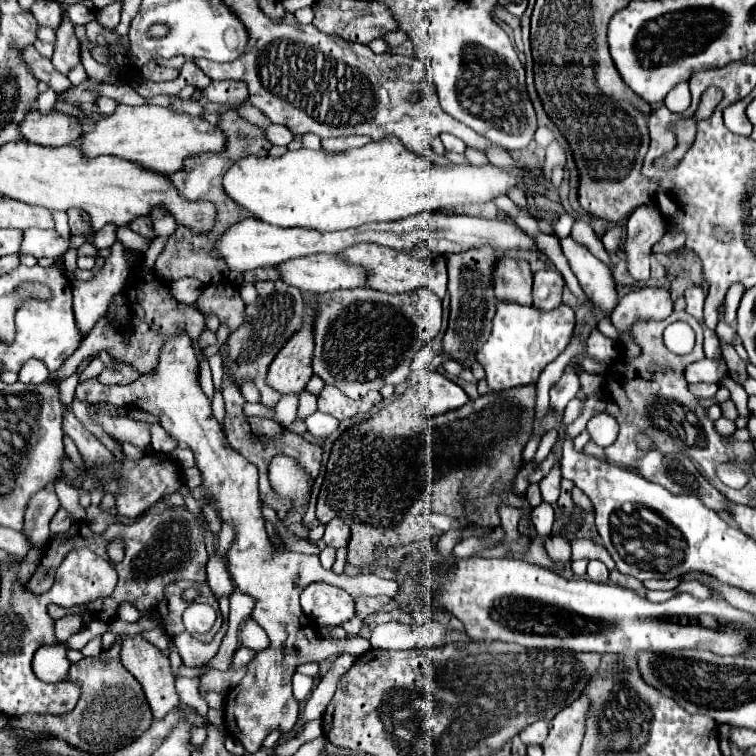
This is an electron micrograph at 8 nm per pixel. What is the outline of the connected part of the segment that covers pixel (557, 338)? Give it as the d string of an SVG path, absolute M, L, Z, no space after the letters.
M497 299L493 333L473 359L485 369L487 383L493 391L511 389L517 385L535 385L545 365L561 355L569 345L573 327L575 313L569 305L559 305L557 309L545 311L533 305L519 305L515 301Z

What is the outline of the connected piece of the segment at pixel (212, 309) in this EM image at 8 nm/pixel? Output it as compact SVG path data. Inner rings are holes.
M233 283L207 285L195 303L205 315L217 313L221 323L227 323L231 331L235 331L243 323L245 303L239 297L239 287L233 287Z

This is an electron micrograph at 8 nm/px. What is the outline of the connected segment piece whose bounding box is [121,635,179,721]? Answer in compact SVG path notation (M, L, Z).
M141 635L137 637L123 637L123 647L121 647L121 661L125 665L125 669L141 683L145 697L149 701L149 707L153 711L153 719L161 721L165 717L165 713L169 713L171 709L175 709L179 705L179 695L175 691L175 675L171 669L171 663L165 655L161 655L161 651L151 645L149 641L145 641Z

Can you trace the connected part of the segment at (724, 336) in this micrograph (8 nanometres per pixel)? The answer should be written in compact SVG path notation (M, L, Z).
M723 301L722 305L719 307L719 322L716 326L716 333L720 340L720 342L726 342L728 344L734 345L737 339L737 333L734 327L730 327L724 321L724 308L725 301Z

